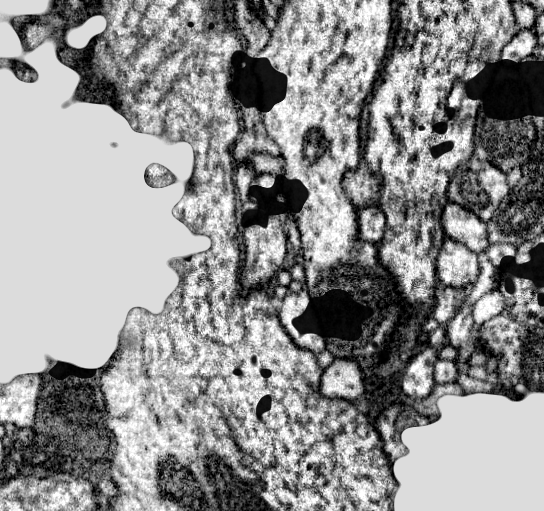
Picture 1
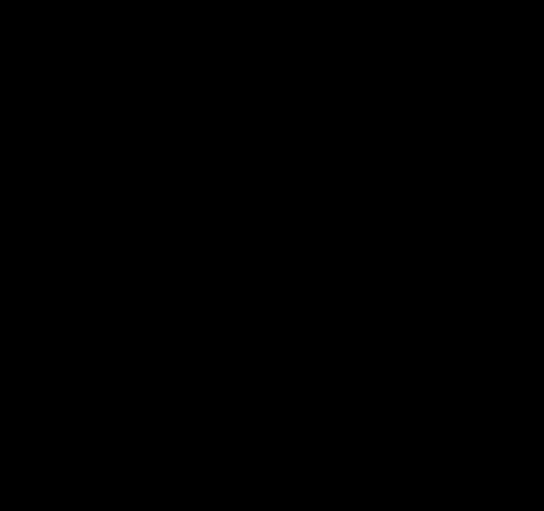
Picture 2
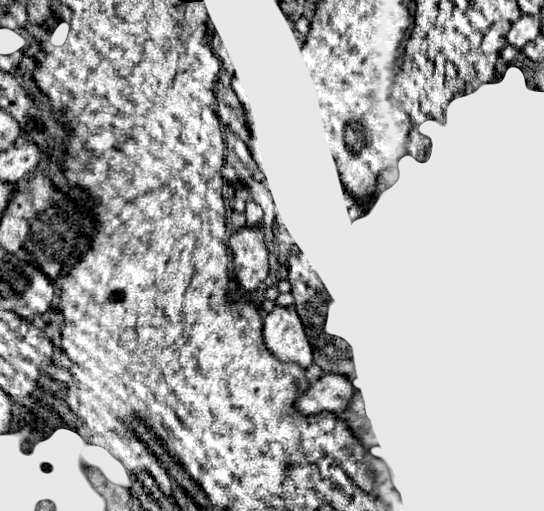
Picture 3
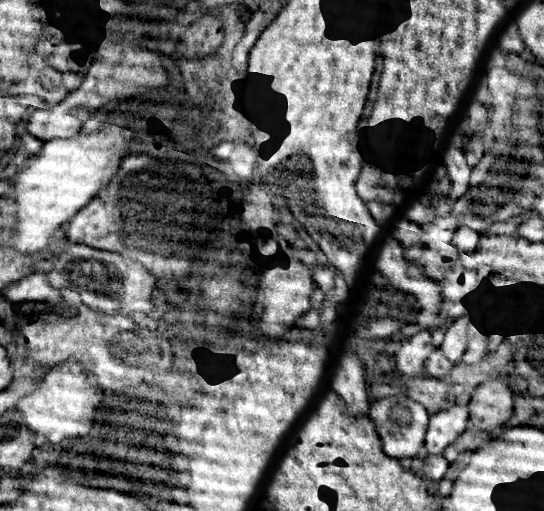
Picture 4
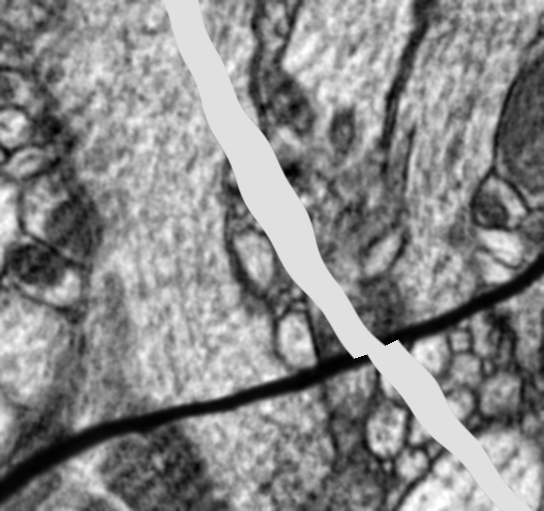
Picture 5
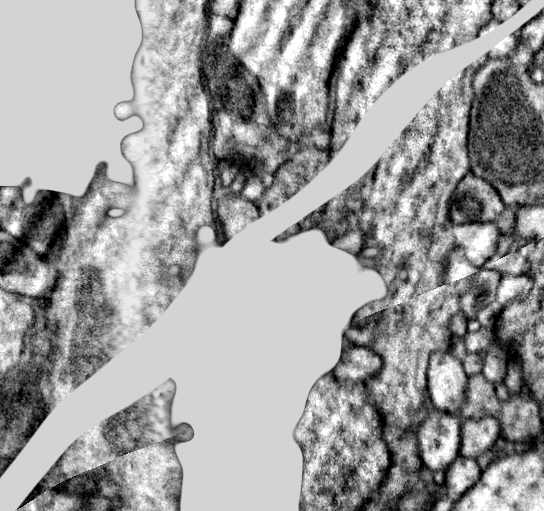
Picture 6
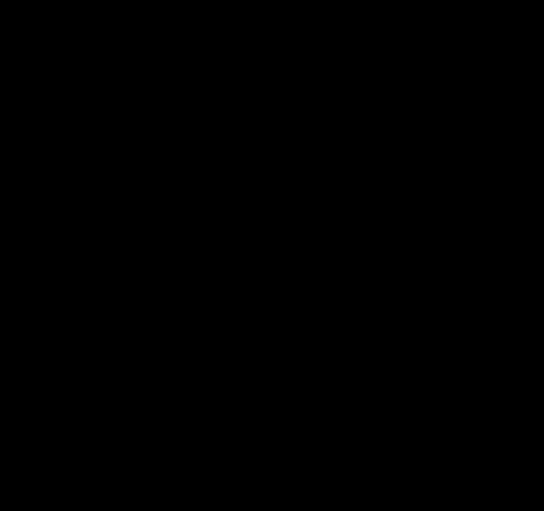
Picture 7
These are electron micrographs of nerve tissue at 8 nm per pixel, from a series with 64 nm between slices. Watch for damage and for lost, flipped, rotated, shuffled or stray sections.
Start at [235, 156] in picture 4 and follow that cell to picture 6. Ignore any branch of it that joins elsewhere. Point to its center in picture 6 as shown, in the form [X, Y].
[255, 188]

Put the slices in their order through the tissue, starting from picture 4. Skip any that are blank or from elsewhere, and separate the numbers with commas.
4, 1, 3, 5, 6

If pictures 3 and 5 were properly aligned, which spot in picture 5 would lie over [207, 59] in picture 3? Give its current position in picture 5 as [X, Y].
[249, 39]

